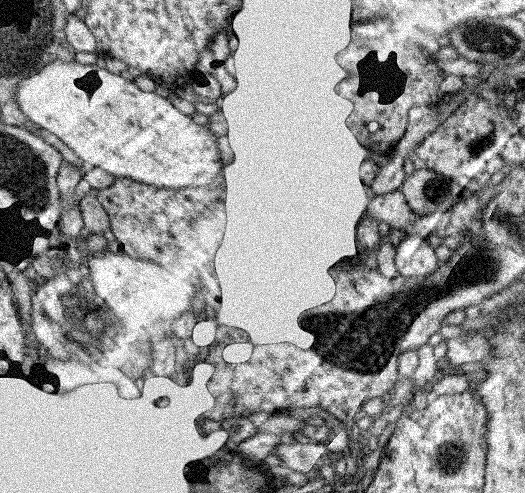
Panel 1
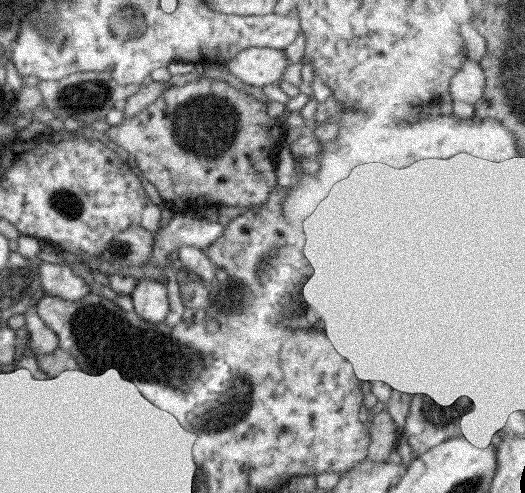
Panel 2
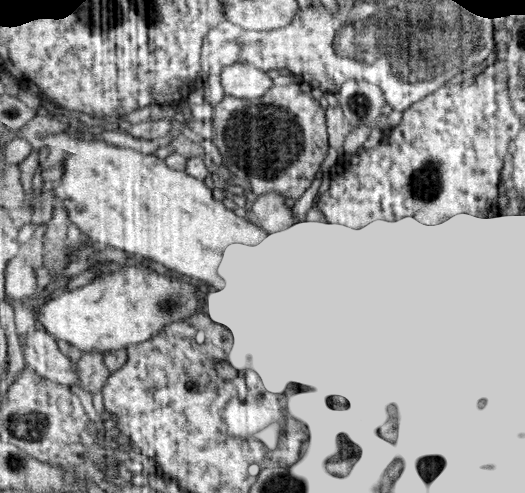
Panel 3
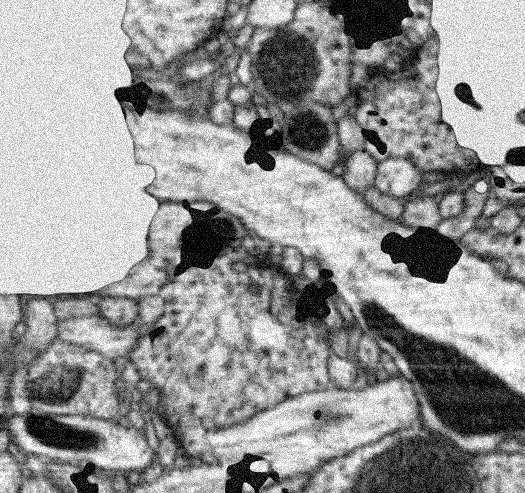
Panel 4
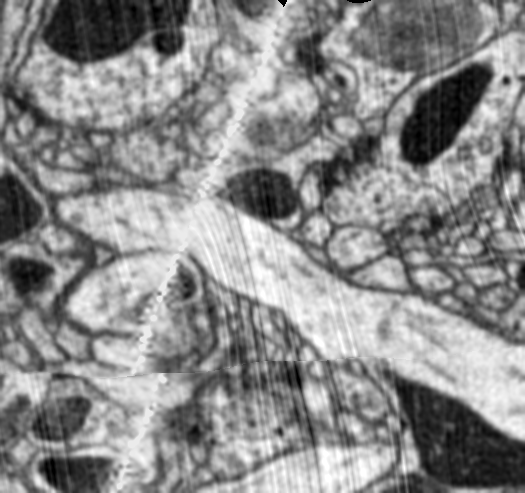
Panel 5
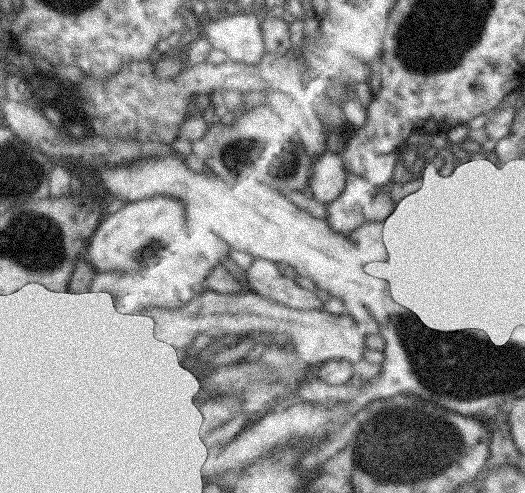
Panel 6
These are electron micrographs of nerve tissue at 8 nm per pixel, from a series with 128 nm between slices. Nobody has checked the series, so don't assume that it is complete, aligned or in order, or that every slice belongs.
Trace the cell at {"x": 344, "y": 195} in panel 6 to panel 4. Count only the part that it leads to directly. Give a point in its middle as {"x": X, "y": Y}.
{"x": 397, "y": 176}

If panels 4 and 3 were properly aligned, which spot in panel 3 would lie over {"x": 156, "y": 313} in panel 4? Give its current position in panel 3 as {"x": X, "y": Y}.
{"x": 120, "y": 360}

